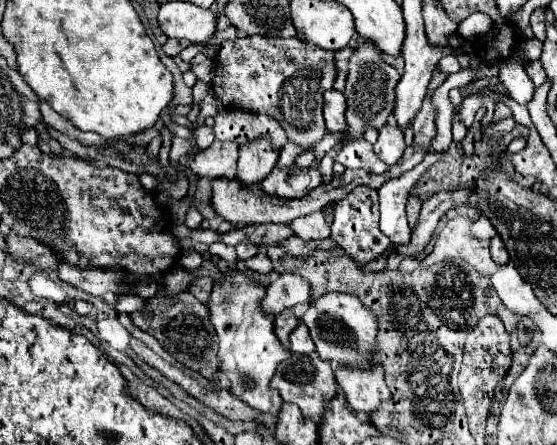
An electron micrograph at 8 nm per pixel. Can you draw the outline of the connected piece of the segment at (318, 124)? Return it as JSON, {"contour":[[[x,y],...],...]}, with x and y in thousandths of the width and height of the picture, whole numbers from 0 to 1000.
{"contour":[[[451,79],[433,83],[422,92],[404,92],[390,119],[386,142],[386,178],[379,187],[386,213],[400,227],[400,236],[415,236],[425,245],[454,249],[454,254],[479,254],[494,263],[512,290],[515,308],[551,335],[562,335],[580,303],[587,299],[583,272],[580,272],[580,209],[598,196],[605,178],[605,151],[601,151],[601,119],[583,115],[562,97],[540,92],[533,83],[504,88],[504,83],[472,83],[472,79]]]}

